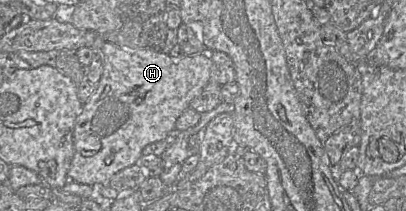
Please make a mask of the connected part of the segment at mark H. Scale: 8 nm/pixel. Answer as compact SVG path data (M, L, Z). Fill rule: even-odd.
M100 35L96 37L94 48L92 49L99 51L102 56L103 73L98 84L95 86L94 93L85 103L83 103L82 110L75 121L74 156L71 161L70 169L68 170L68 179L69 181L91 185L95 193L95 188L97 188L99 185L109 181L115 174L117 174L121 170L136 164L136 162L142 157L143 149L147 145L156 141L165 140L170 135L170 133L175 130L175 123L177 119L185 110L190 107L191 102L210 82L212 60L209 57L209 51L207 51L208 54L202 53L194 56L186 55L184 57L172 57L169 54L163 53L162 51L155 51L153 49L124 48L121 46L117 46L104 41Z

